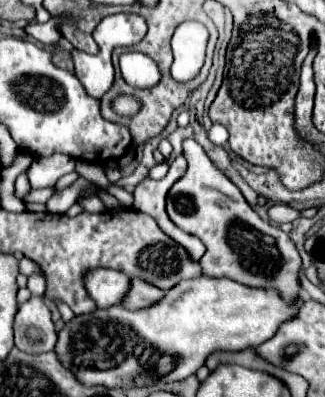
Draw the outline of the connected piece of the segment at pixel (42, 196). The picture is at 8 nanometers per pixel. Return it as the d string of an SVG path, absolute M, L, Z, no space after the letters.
M46 187L46 189L38 189L38 191L30 191L28 195L26 195L26 199L24 201L36 201L36 203L46 203L48 199L50 199L50 193L54 193L56 191L56 187Z

